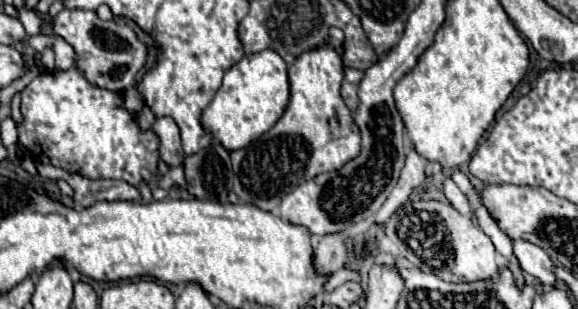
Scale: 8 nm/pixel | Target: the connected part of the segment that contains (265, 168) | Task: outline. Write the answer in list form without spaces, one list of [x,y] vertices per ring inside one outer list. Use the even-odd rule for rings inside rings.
[[[331,28],[329,34],[331,42],[327,46],[301,54],[289,66],[291,96],[275,126],[247,148],[231,152],[233,172],[239,178],[239,200],[271,212],[279,206],[281,198],[293,192],[301,182],[307,182],[321,172],[337,170],[359,154],[359,130],[353,122],[351,110],[339,94],[343,80],[343,32]]]

